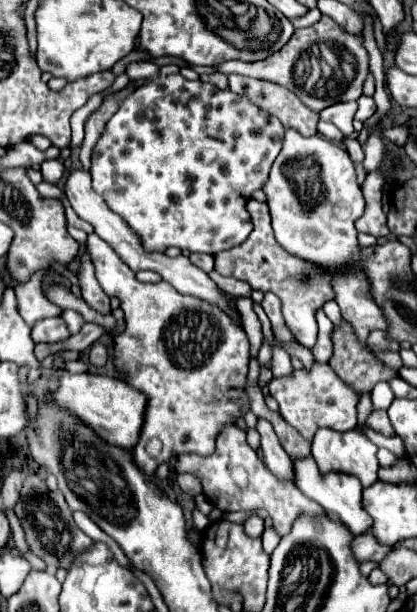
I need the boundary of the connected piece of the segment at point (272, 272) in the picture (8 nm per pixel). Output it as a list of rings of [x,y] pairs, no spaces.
[[[251,199],[247,203],[247,209],[253,219],[253,231],[247,237],[245,243],[221,251],[215,255],[215,271],[221,275],[229,275],[241,281],[247,281],[253,289],[273,291],[277,297],[283,301],[283,317],[287,321],[287,327],[295,335],[295,339],[307,347],[313,349],[317,343],[317,321],[315,321],[315,311],[333,297],[333,289],[329,283],[329,275],[321,273],[319,267],[301,261],[299,257],[291,257],[273,237],[271,229],[271,215],[267,209],[267,203],[259,203]]]

